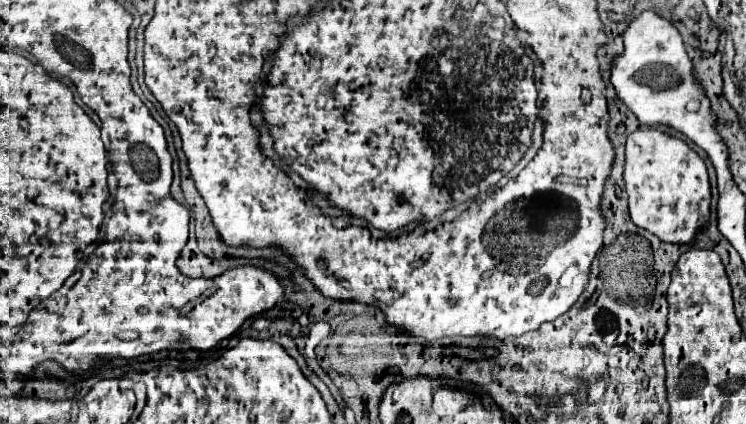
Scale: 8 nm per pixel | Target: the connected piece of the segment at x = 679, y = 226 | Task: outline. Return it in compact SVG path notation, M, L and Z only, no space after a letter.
M640 129L628 135L626 141L626 167L624 167L626 191L630 197L630 217L632 221L654 233L666 243L694 243L696 233L710 219L710 181L704 159L694 153L682 139L662 133L658 129Z

